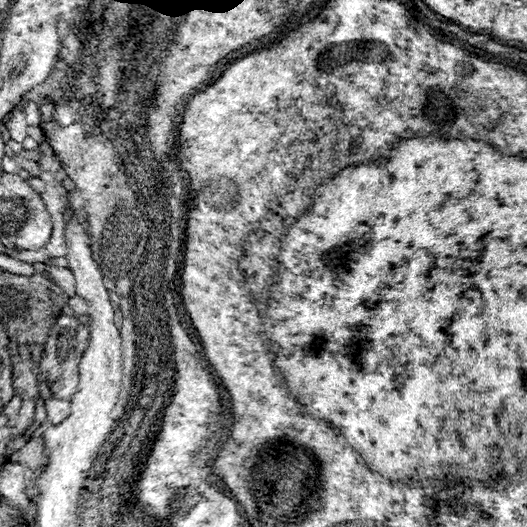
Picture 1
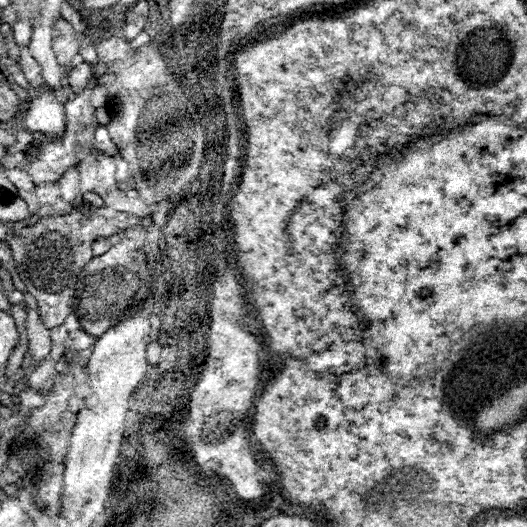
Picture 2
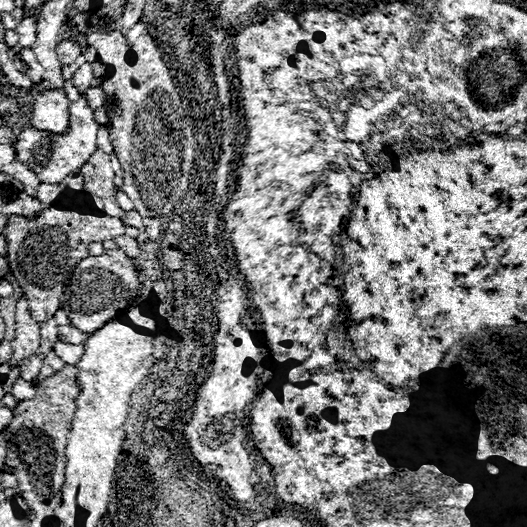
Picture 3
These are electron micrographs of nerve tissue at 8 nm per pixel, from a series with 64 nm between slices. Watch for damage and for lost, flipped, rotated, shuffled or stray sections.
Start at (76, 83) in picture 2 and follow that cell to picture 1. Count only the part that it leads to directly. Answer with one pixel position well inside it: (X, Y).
(16, 124)

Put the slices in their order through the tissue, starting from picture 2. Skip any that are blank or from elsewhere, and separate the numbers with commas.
2, 3, 1

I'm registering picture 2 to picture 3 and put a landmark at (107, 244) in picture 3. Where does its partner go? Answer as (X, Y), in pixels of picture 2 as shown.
(109, 241)

